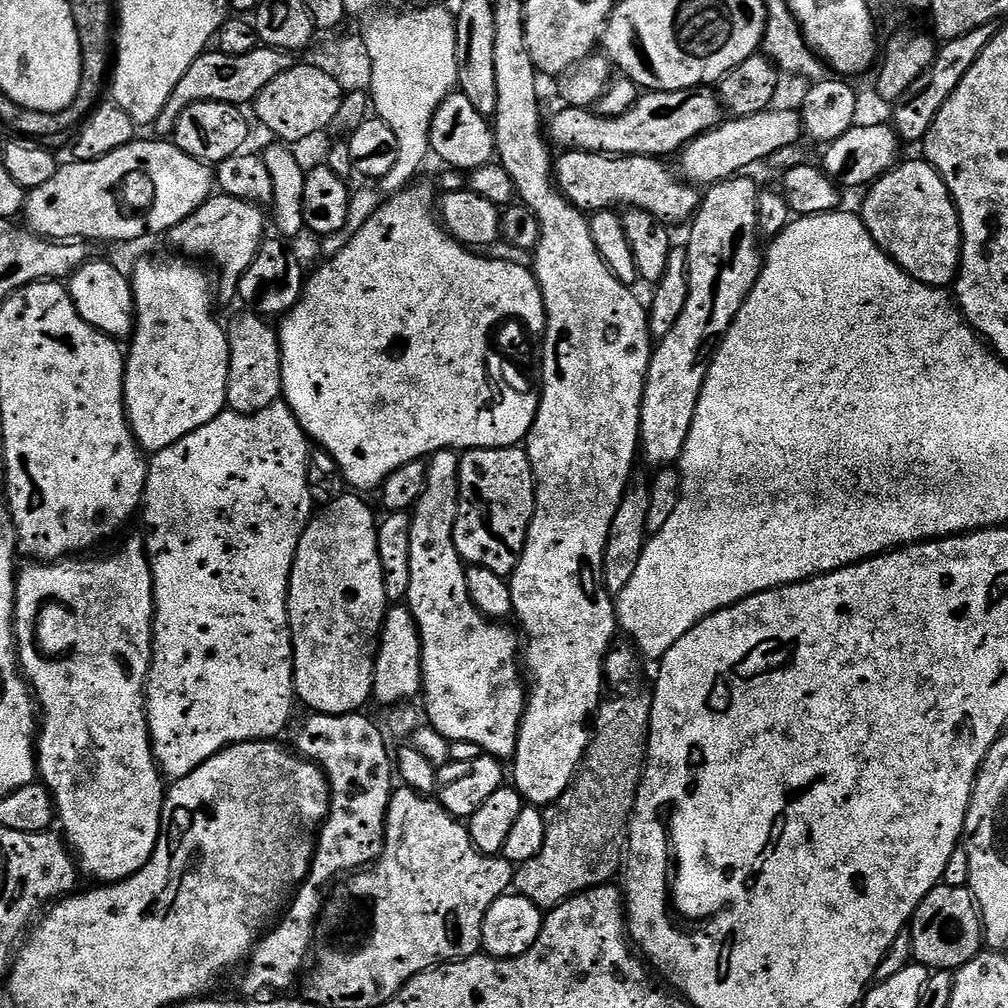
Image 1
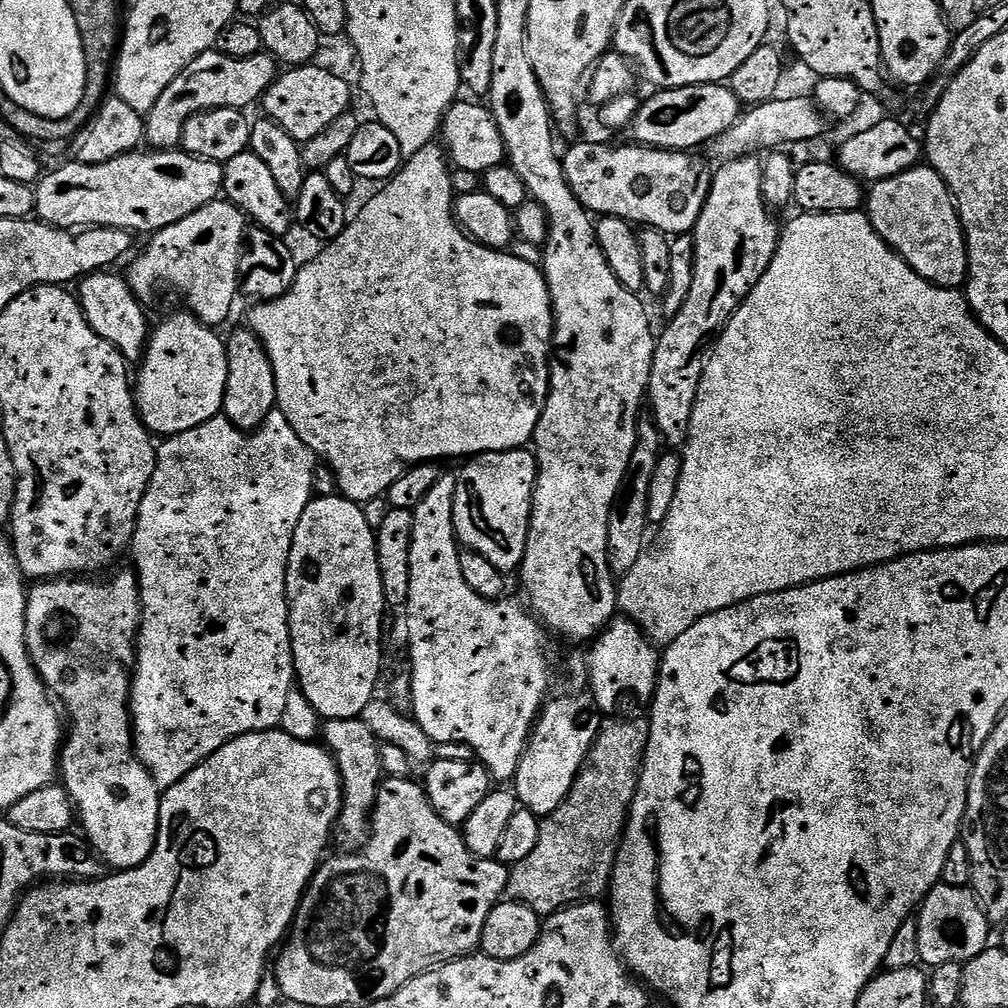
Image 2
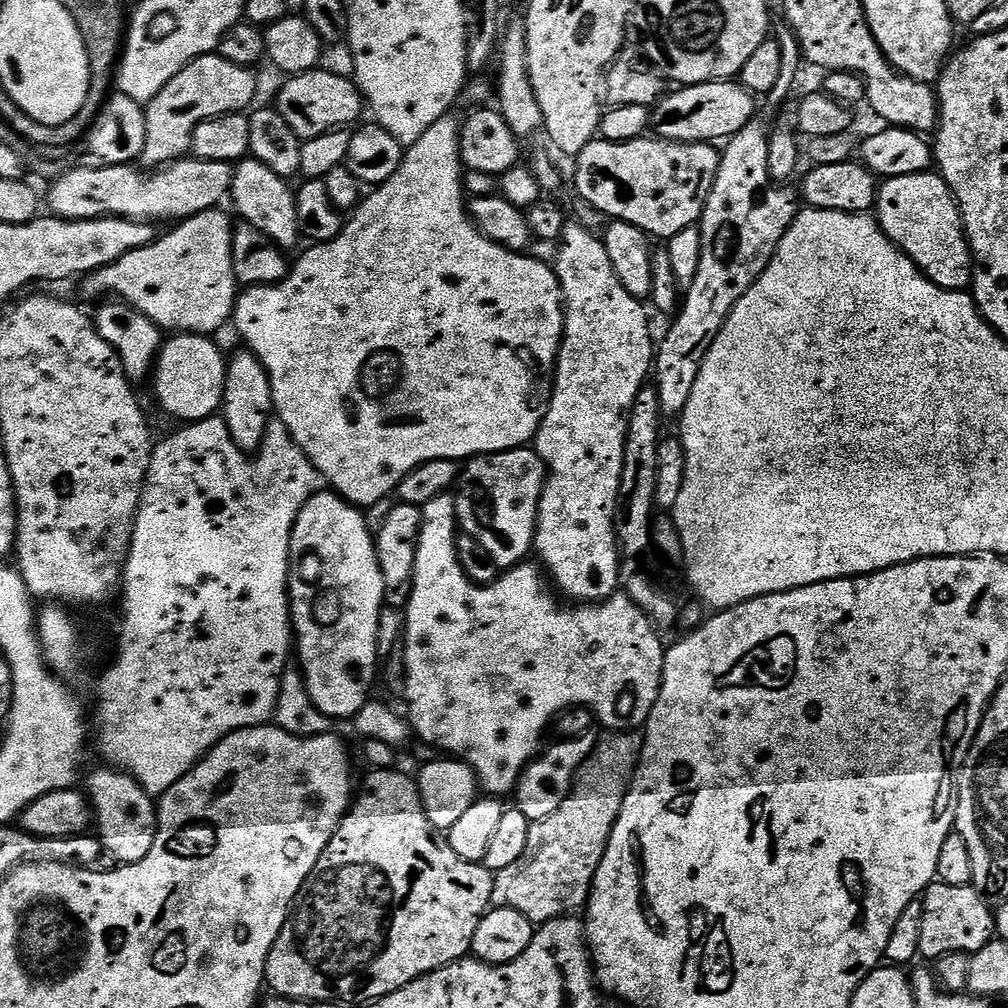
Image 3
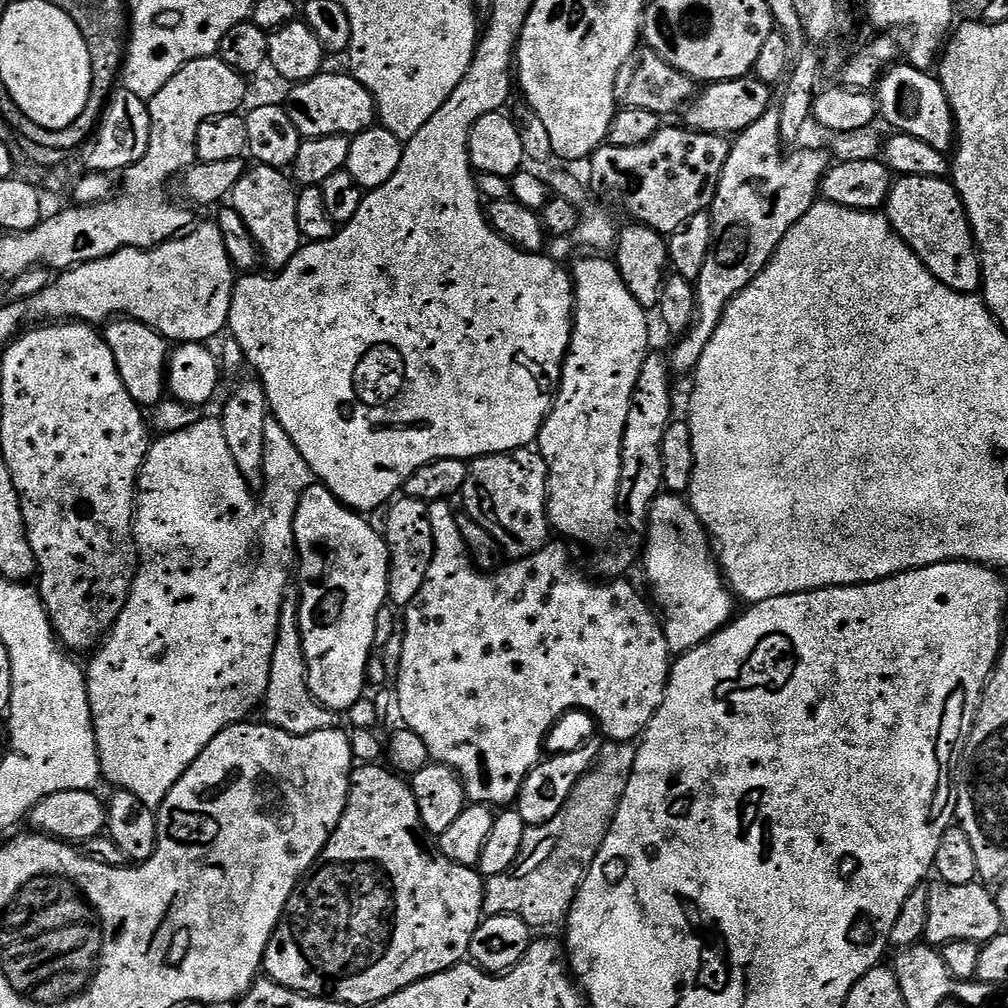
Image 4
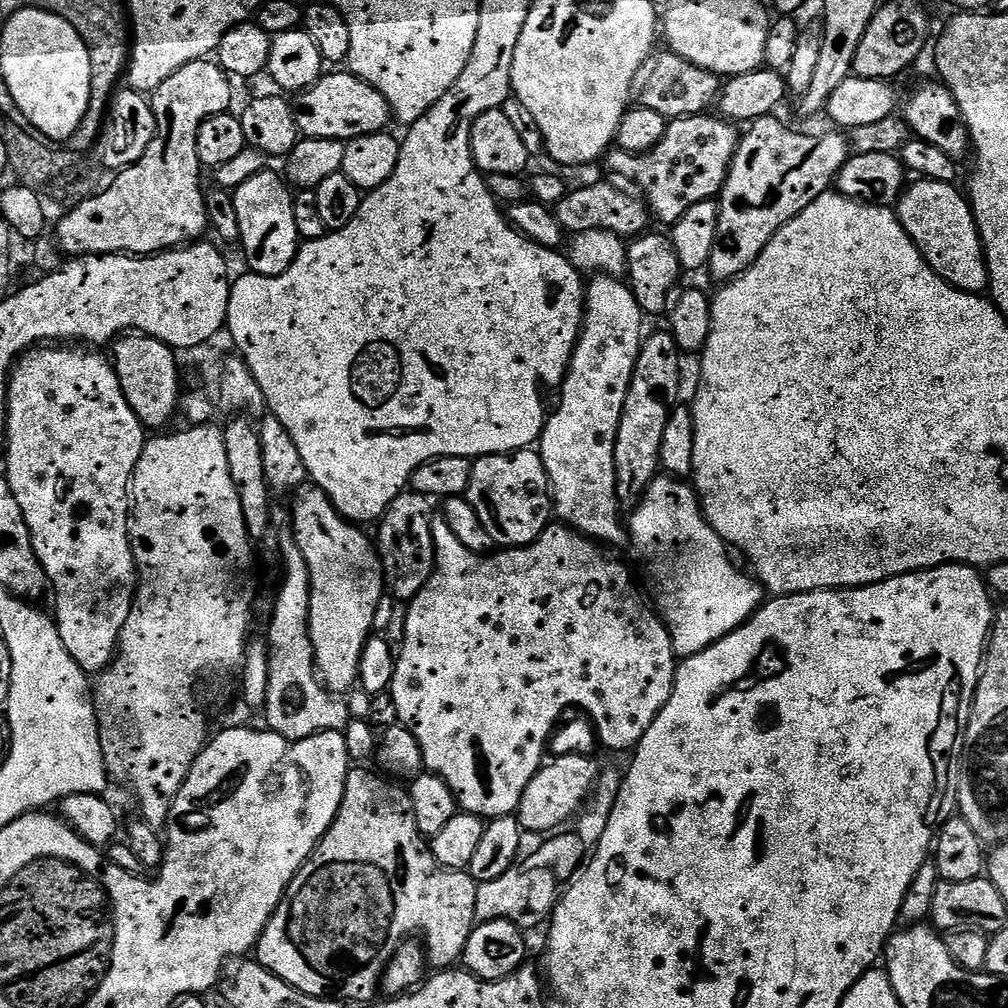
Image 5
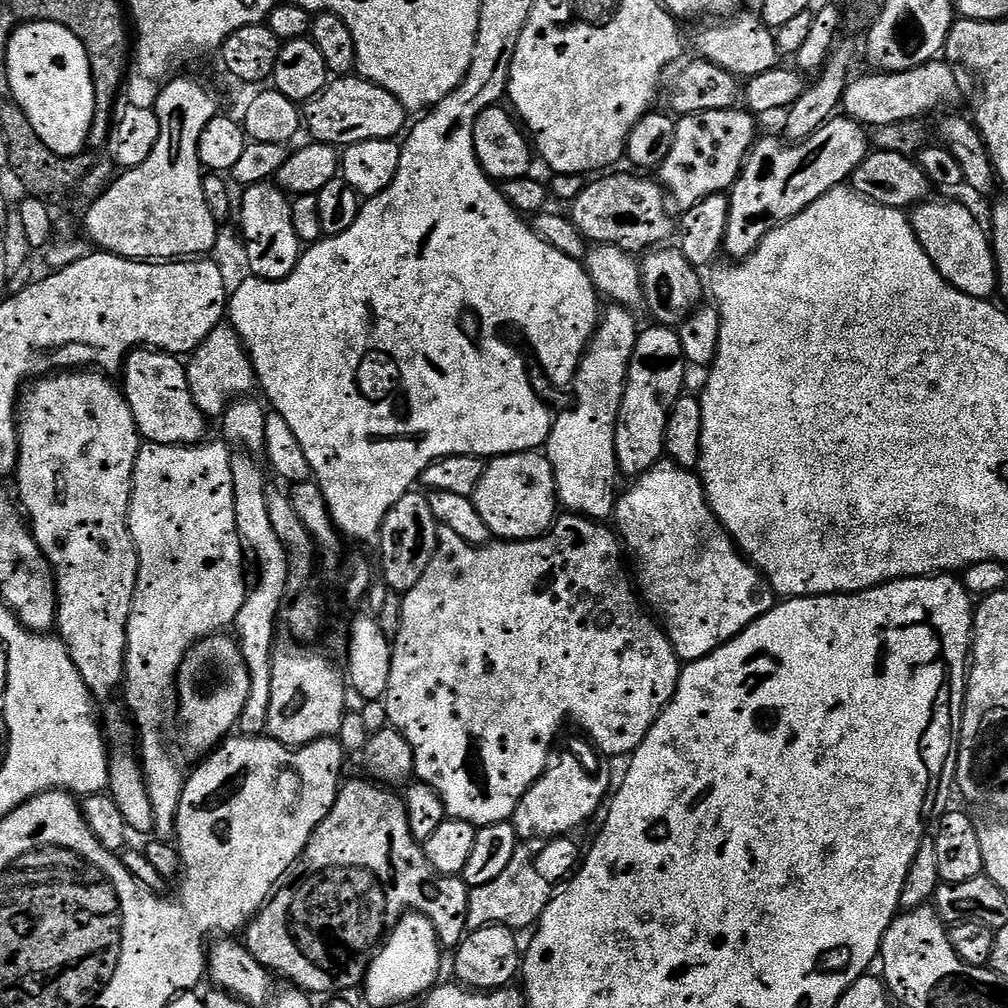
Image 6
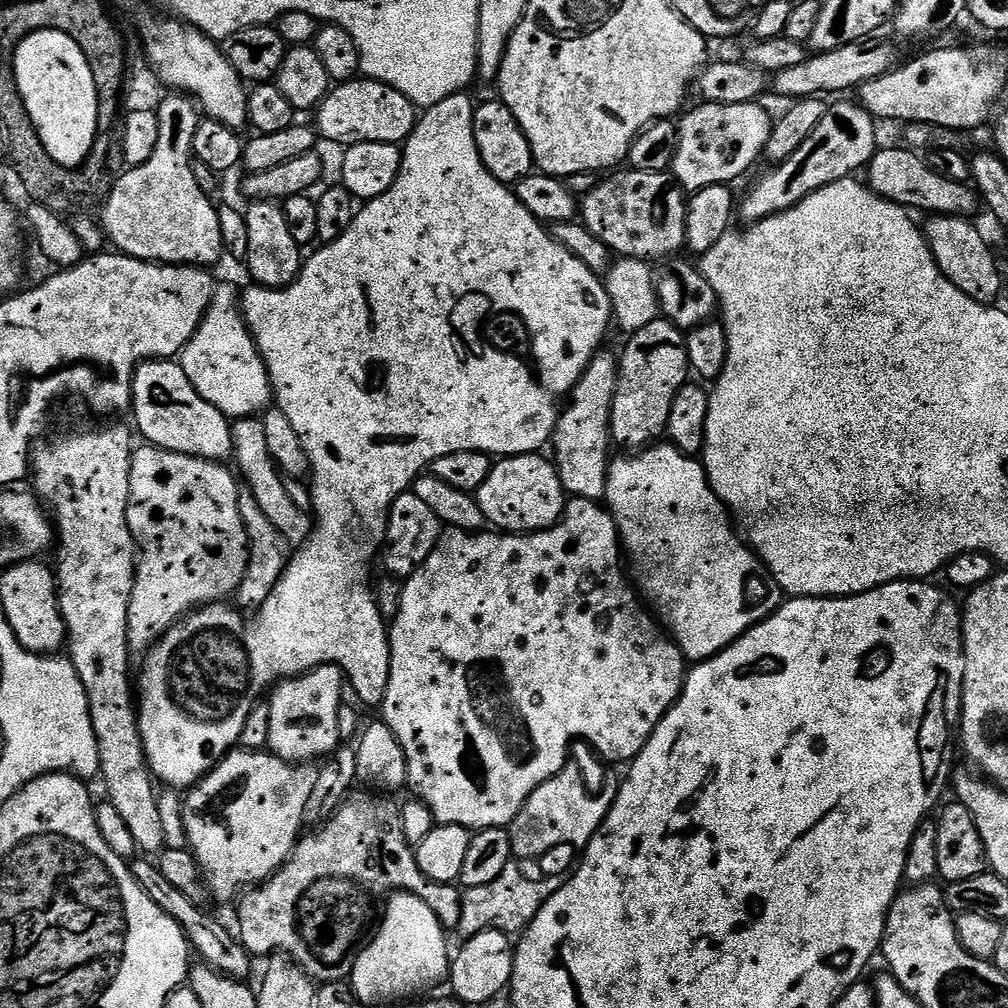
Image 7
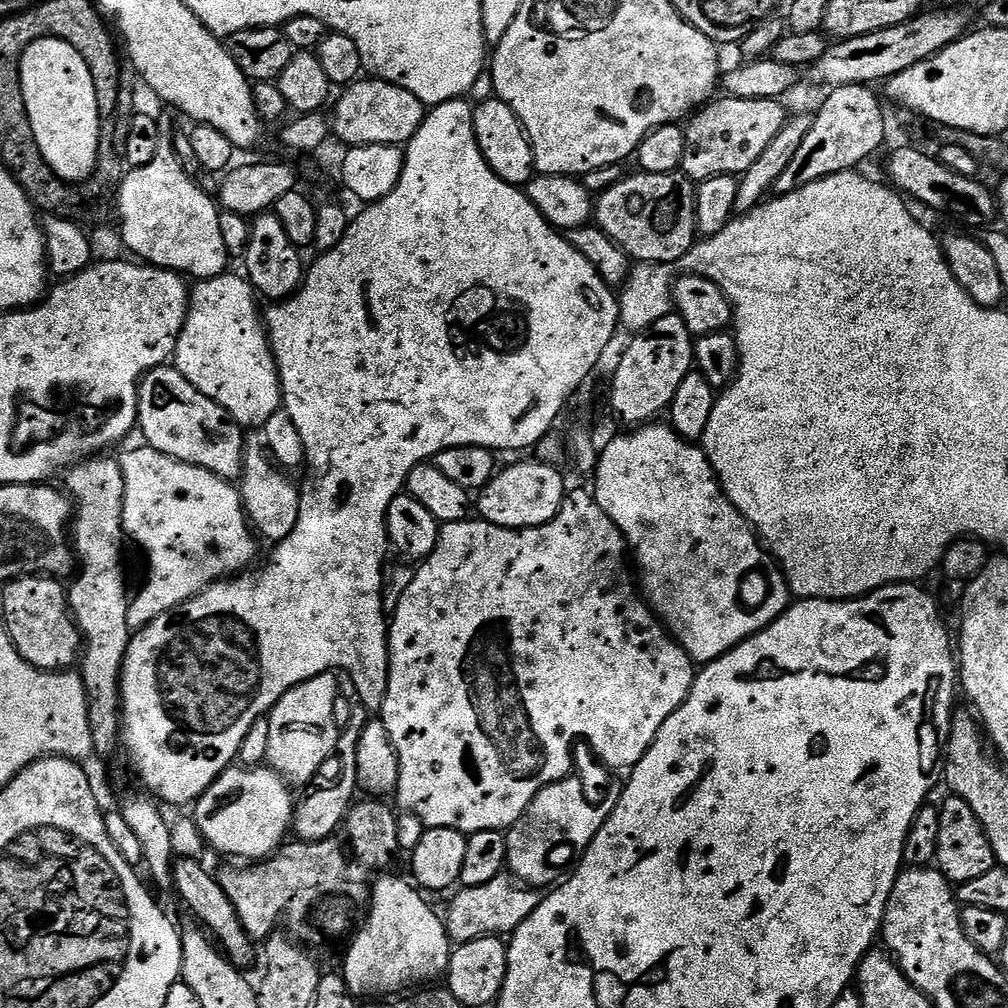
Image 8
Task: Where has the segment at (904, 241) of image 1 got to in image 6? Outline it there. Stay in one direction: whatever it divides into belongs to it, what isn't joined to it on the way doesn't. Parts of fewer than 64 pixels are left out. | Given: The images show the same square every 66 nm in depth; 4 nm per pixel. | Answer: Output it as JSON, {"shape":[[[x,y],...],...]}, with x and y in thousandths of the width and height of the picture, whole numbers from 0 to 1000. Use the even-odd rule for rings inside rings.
{"shape":[[[922,196],[916,202],[904,207],[905,227],[915,240],[923,260],[954,292],[962,292],[962,296],[984,298],[989,293],[992,277],[988,271],[988,251],[984,249],[981,231],[972,223],[972,218],[956,202],[948,198],[928,198]]]}

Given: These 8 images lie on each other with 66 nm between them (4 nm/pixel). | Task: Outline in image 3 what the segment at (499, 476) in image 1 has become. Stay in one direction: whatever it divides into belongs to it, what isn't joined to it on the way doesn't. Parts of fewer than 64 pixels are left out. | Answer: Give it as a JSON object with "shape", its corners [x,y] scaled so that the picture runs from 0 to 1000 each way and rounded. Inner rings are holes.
{"shape":[[[528,442],[507,444],[501,448],[487,448],[484,452],[470,452],[459,461],[458,471],[454,476],[452,514],[455,523],[475,537],[481,552],[488,555],[493,564],[507,565],[523,553],[520,551],[524,547],[526,549],[529,547],[532,516],[536,512],[536,491],[540,489],[541,479],[540,456]]]}

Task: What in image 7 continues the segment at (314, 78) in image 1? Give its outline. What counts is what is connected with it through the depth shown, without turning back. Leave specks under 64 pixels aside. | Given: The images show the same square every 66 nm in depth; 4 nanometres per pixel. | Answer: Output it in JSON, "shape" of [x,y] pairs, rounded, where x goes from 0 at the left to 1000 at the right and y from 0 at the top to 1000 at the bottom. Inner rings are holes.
{"shape":[[[354,77],[334,82],[326,90],[324,97],[313,108],[312,126],[318,136],[329,143],[362,143],[379,141],[380,143],[400,144],[413,127],[415,108],[413,104],[395,89],[383,85],[374,79]]]}

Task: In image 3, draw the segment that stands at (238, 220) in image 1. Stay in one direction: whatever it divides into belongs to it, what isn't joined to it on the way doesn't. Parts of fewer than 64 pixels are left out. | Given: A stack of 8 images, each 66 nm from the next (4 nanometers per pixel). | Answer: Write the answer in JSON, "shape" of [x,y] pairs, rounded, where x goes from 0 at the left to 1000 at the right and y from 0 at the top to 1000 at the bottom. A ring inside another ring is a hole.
{"shape":[[[214,206],[204,208],[195,214],[178,219],[172,230],[152,237],[140,246],[131,246],[121,256],[82,275],[83,290],[87,294],[103,294],[112,290],[130,306],[136,306],[145,315],[149,315],[161,327],[168,325],[171,331],[214,331],[222,320],[231,316],[234,309],[236,283],[230,267],[230,223],[231,215]]]}

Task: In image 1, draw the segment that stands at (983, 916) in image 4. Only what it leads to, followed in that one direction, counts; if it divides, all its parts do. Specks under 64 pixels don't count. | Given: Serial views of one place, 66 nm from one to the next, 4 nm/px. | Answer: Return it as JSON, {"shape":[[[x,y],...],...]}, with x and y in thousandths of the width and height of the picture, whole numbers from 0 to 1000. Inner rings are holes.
{"shape":[[[934,876],[913,896],[903,914],[905,947],[908,955],[922,962],[947,962],[974,943],[972,902],[960,881],[943,881]]]}

